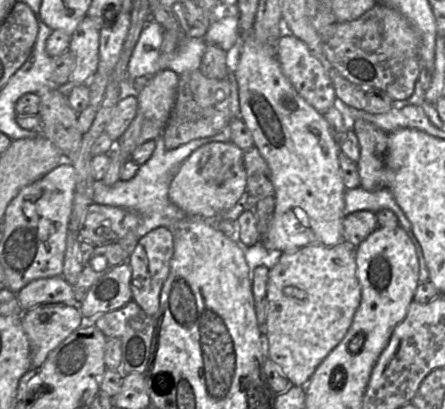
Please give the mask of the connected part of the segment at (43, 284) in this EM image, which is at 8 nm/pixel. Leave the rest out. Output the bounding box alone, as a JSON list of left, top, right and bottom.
[16,276,76,311]

